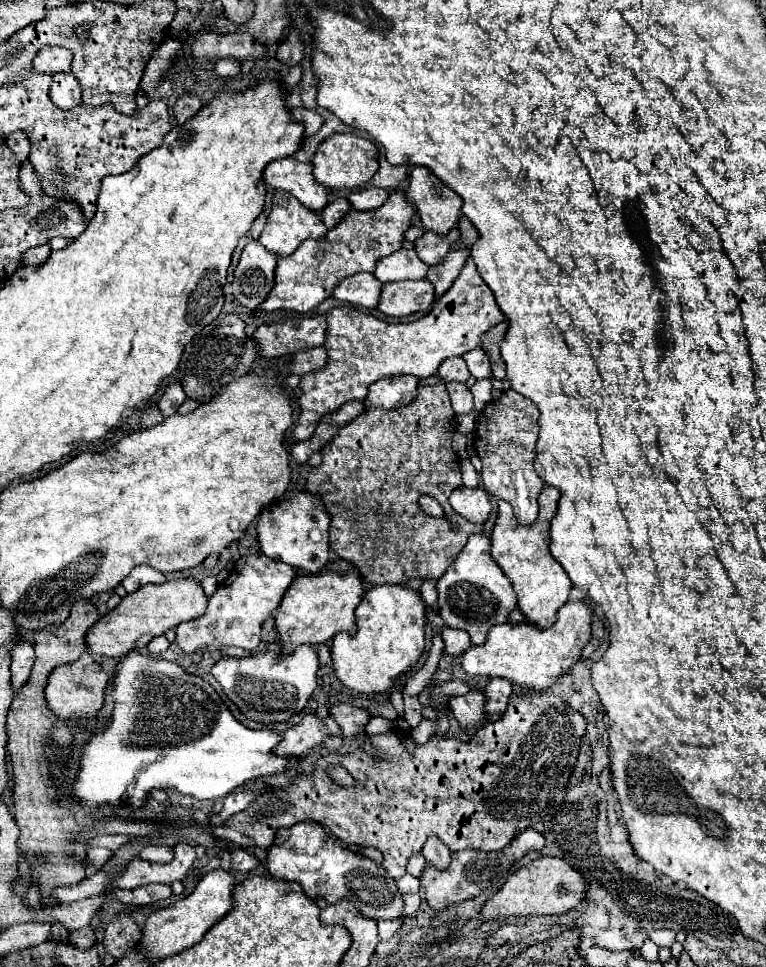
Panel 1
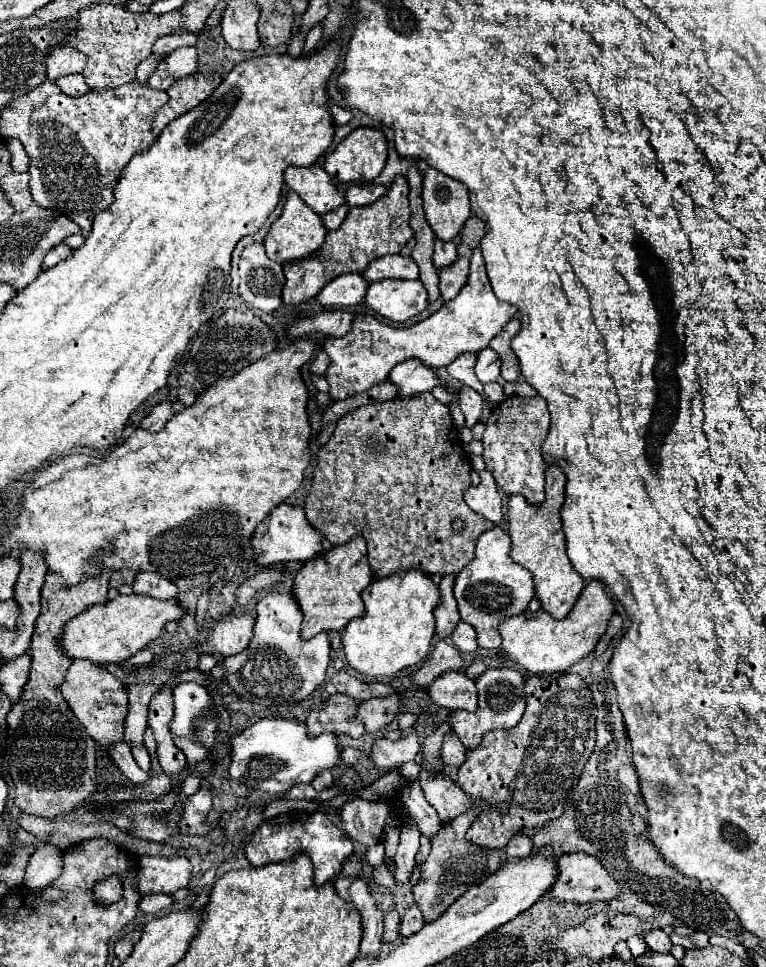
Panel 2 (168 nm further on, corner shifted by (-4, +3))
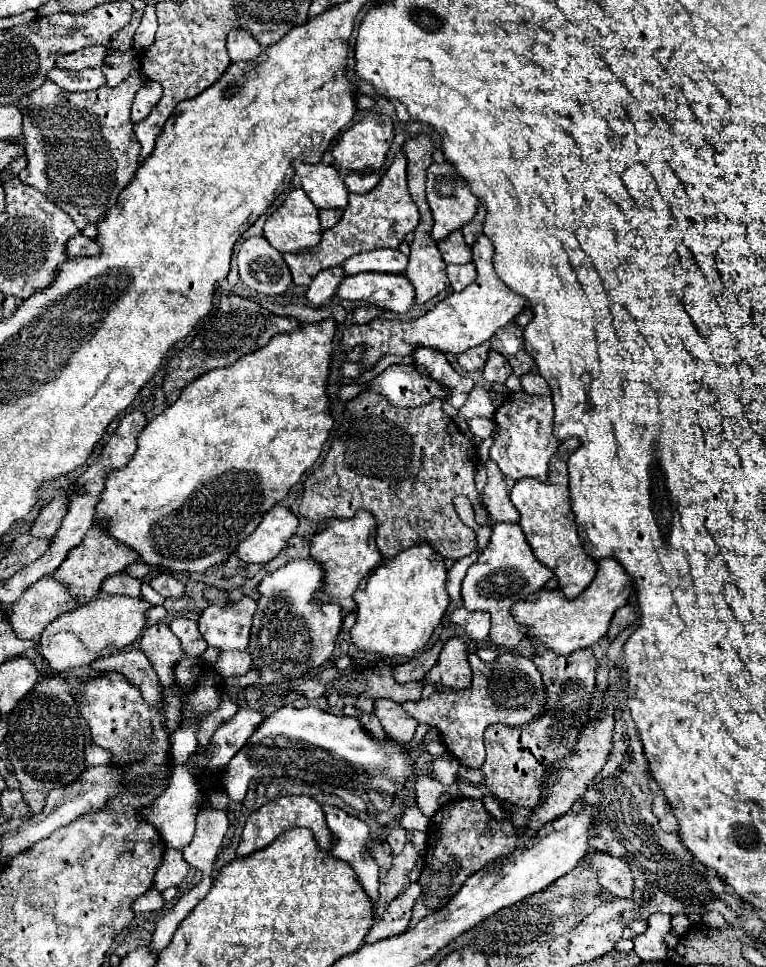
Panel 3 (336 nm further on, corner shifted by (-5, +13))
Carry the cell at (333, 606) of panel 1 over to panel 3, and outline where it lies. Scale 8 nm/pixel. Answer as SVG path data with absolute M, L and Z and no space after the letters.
M357 512L351 520L323 522L317 534L311 538L311 558L323 568L323 588L319 598L341 606L343 612L353 612L355 590L359 588L361 580L369 576L383 560L375 546L375 518L369 516L369 512Z

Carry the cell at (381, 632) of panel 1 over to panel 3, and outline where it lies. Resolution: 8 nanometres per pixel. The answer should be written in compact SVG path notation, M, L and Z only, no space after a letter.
M419 544L399 552L389 562L381 562L357 588L353 600L357 604L357 622L351 628L353 644L381 658L411 658L427 646L433 630L441 624L449 604L445 592L447 570L443 558L427 544Z

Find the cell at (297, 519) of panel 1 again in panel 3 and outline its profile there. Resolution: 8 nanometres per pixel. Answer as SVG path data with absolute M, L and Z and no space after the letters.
M273 506L255 532L239 544L237 556L245 564L267 564L287 546L291 536L297 532L297 526L299 518L289 508Z

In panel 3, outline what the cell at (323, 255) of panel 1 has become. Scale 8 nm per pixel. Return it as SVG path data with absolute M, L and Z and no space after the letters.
M401 152L395 156L393 164L385 172L385 176L377 184L377 188L373 188L373 192L367 192L365 196L349 194L349 204L343 211L341 220L333 228L323 232L323 238L315 248L283 254L283 258L291 270L293 282L297 286L309 286L311 280L321 270L341 266L347 258L351 258L355 254L377 250L377 248L399 248L399 244L405 240L405 236L409 232L413 232L419 224L419 210L407 192L405 168L407 168L407 158Z

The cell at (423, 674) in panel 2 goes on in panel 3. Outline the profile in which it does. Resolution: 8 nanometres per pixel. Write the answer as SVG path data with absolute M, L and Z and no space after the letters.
M473 652L467 654L473 670L473 686L469 690L437 692L427 700L409 702L405 710L419 724L435 726L443 732L447 750L459 758L463 766L479 768L483 764L483 732L493 722L503 722L507 726L525 724L533 716L541 714L541 704L545 704L545 688L541 684L541 674L537 666L519 654L503 654L495 662L483 662Z

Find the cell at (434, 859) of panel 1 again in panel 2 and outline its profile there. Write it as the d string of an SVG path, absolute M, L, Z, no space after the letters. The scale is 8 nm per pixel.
M410 780L400 786L400 802L402 802L406 814L410 818L414 818L414 822L422 834L432 838L440 830L442 822L440 822L436 810L426 802L418 780Z

